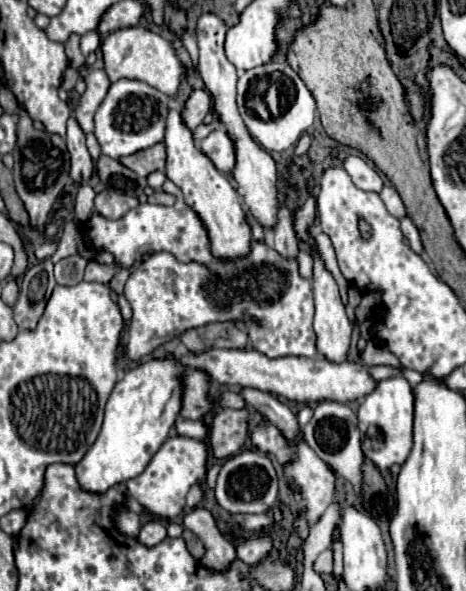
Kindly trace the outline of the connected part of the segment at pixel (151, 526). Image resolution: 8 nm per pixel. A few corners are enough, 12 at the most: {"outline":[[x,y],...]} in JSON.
{"outline":[[161,523],[141,527],[137,541],[155,547],[167,537]]}

